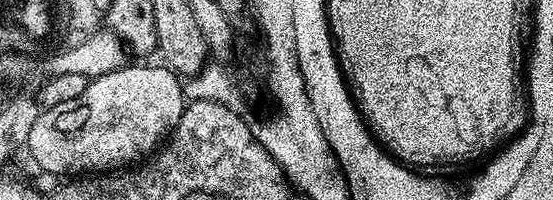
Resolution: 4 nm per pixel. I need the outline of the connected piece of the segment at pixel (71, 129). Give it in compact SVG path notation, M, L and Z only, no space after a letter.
M126 63L110 75L91 78L78 99L45 108L30 129L26 146L35 163L54 175L84 175L106 166L128 167L147 158L182 119L186 104L181 78L167 65L155 64Z

